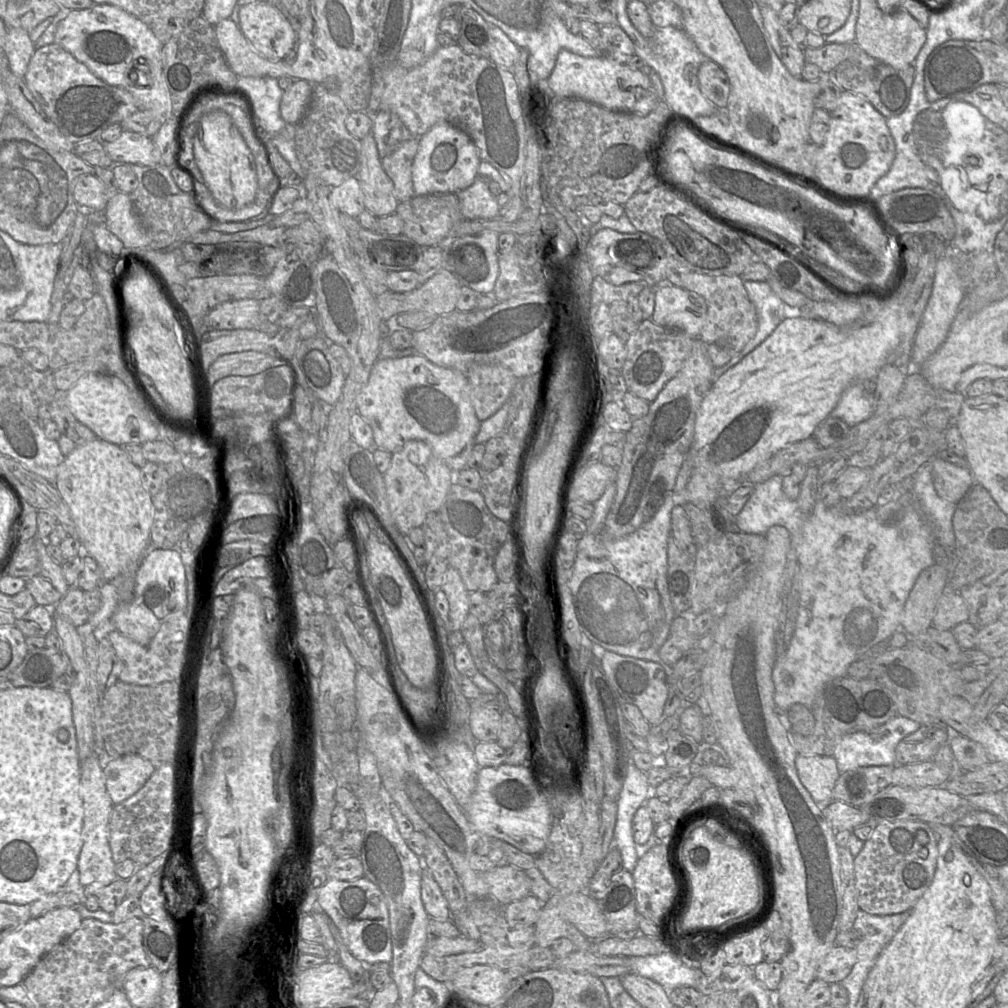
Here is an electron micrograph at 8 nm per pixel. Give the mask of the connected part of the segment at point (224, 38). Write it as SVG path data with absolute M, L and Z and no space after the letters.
M224 19L214 26L219 48L238 77L272 77L291 76L293 62L272 62L253 50L241 33L238 24L232 19Z

